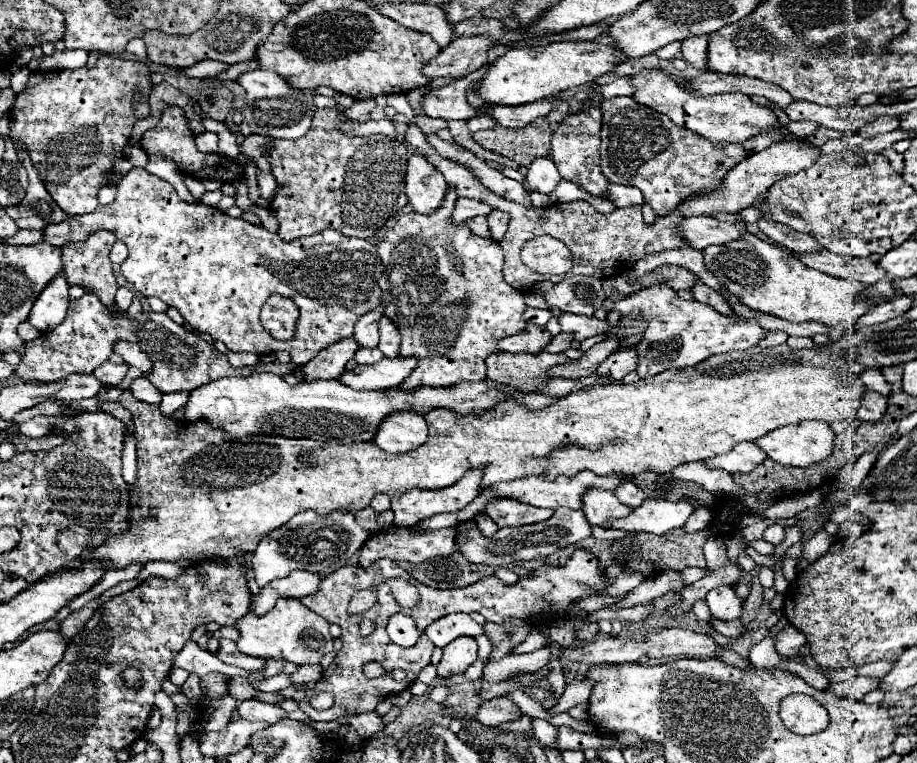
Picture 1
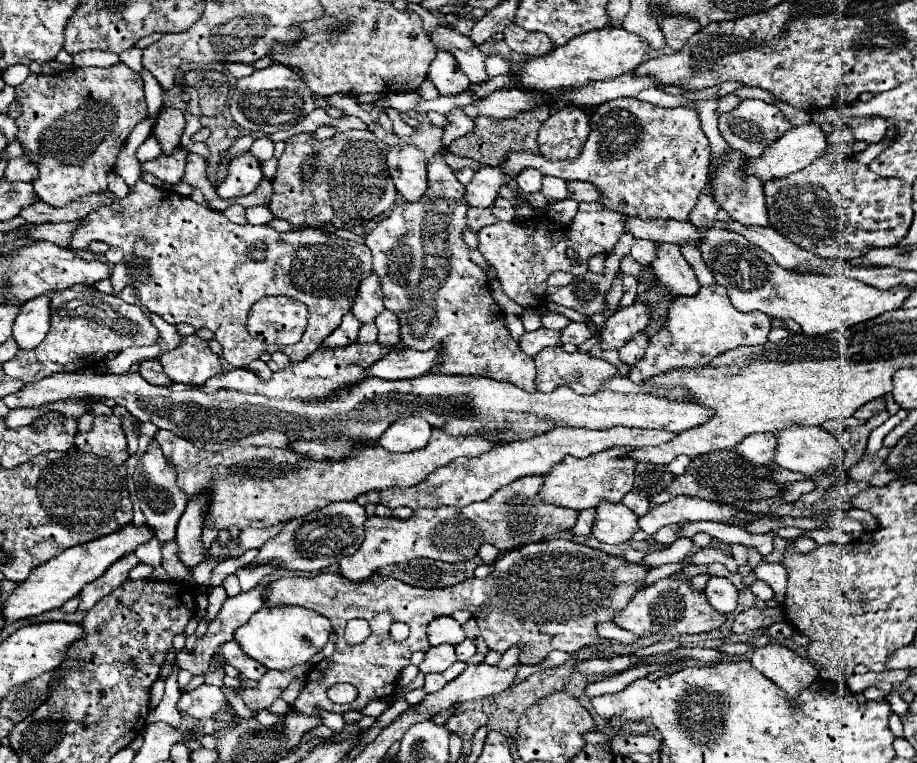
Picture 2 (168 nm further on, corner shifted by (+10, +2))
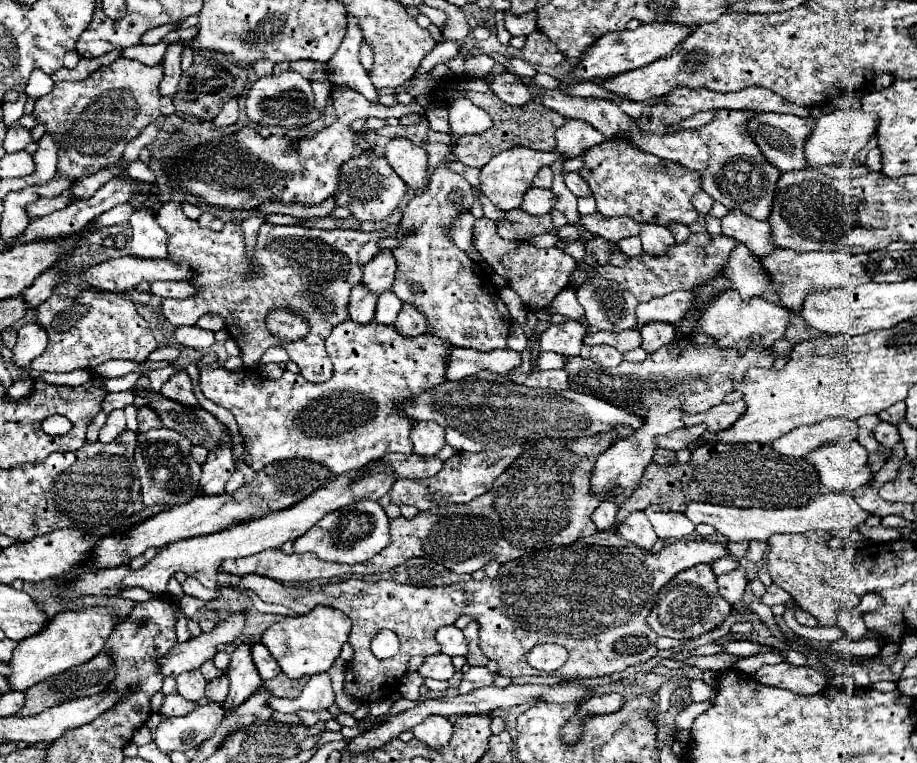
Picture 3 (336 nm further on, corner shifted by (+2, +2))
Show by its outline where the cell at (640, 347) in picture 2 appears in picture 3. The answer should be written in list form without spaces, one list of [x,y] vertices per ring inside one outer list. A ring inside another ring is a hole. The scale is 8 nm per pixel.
[[[652,321],[648,325],[644,325],[644,329],[640,329],[642,333],[642,347],[650,353],[658,351],[660,347],[668,345],[674,341],[676,337],[676,329],[674,325],[668,325],[668,323],[662,323],[662,321]]]

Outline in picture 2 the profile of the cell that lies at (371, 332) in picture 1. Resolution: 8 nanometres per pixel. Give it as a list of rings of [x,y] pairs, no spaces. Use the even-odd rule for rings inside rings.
[[[372,273],[368,279],[364,279],[360,283],[354,307],[352,307],[352,315],[362,323],[372,323],[376,319],[376,315],[380,311],[384,311],[384,303],[382,303],[382,289],[380,289],[380,281],[378,277]]]

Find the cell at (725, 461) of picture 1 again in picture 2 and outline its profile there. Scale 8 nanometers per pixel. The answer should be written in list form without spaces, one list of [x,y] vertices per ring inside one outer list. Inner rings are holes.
[[[760,433],[760,435],[744,437],[744,441],[732,447],[732,451],[740,453],[744,461],[752,461],[754,465],[766,465],[774,457],[774,447],[776,447],[776,439],[770,433]]]

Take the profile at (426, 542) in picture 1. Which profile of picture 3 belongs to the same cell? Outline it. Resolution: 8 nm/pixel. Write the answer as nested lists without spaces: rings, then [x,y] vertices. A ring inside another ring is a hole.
[[[620,425],[620,429],[612,429],[612,433],[600,433],[584,439],[540,439],[534,443],[534,447],[524,455],[518,457],[492,485],[492,489],[474,501],[466,505],[442,505],[442,507],[432,507],[430,511],[418,513],[414,519],[404,519],[396,517],[390,519],[390,543],[386,549],[382,549],[376,557],[362,565],[338,565],[338,563],[324,563],[316,555],[286,555],[282,549],[266,549],[262,553],[236,559],[236,561],[224,561],[220,565],[228,573],[236,573],[240,577],[256,573],[264,575],[282,583],[306,583],[306,581],[316,581],[316,579],[344,579],[352,575],[374,575],[382,571],[390,571],[394,565],[404,563],[410,557],[428,557],[434,559],[436,563],[448,567],[450,571],[464,575],[464,573],[474,573],[482,569],[488,561],[502,561],[508,563],[512,559],[518,559],[520,555],[536,549],[544,549],[550,545],[570,545],[580,537],[594,535],[596,527],[592,521],[594,509],[608,497],[608,495],[620,495],[620,489],[610,489],[604,493],[592,493],[590,487],[590,475],[592,475],[592,463],[596,457],[606,451],[610,445],[616,441],[634,435],[636,429],[628,429],[628,425]],[[560,445],[568,445],[572,453],[560,451]]]

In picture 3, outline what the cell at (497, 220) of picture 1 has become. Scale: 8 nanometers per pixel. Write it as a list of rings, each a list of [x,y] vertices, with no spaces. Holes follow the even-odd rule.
[[[532,187],[522,201],[522,207],[526,213],[530,215],[544,215],[544,213],[552,213],[554,209],[554,193],[550,189],[538,189]]]

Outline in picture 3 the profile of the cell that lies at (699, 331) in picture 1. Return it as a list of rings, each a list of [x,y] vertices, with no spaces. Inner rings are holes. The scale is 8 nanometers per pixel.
[[[724,291],[720,293],[712,305],[708,305],[708,309],[704,311],[704,315],[700,317],[700,325],[694,331],[696,341],[698,343],[706,343],[706,337],[712,337],[714,341],[718,341],[722,347],[732,347],[736,345],[738,349],[746,349],[746,345],[750,343],[750,337],[754,333],[762,335],[762,345],[772,345],[776,339],[784,337],[784,331],[790,325],[790,317],[794,313],[788,307],[782,307],[778,303],[770,303],[762,297],[752,297],[748,301],[744,301],[736,291]]]

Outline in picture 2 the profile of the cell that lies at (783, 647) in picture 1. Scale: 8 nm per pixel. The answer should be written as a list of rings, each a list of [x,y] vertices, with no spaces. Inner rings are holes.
[[[778,641],[754,649],[750,661],[760,673],[790,695],[798,695],[818,679],[818,669],[808,659],[800,657]]]

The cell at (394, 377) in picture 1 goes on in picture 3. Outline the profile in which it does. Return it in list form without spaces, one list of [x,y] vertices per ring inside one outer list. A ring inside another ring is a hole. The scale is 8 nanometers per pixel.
[[[508,347],[494,349],[494,351],[476,351],[476,349],[452,349],[450,363],[448,363],[448,379],[460,381],[480,371],[490,373],[508,373],[522,363],[522,355]]]

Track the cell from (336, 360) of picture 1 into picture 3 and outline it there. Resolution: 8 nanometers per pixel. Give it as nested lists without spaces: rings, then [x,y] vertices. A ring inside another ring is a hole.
[[[358,283],[352,289],[350,295],[350,317],[356,319],[358,323],[368,323],[374,319],[374,309],[376,309],[378,295],[372,293],[370,289],[364,289],[364,283]]]

